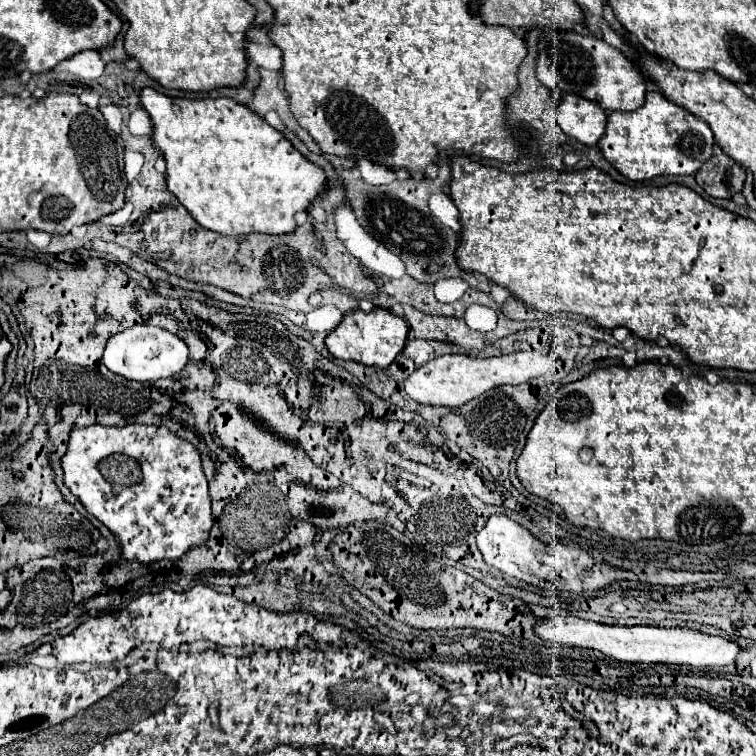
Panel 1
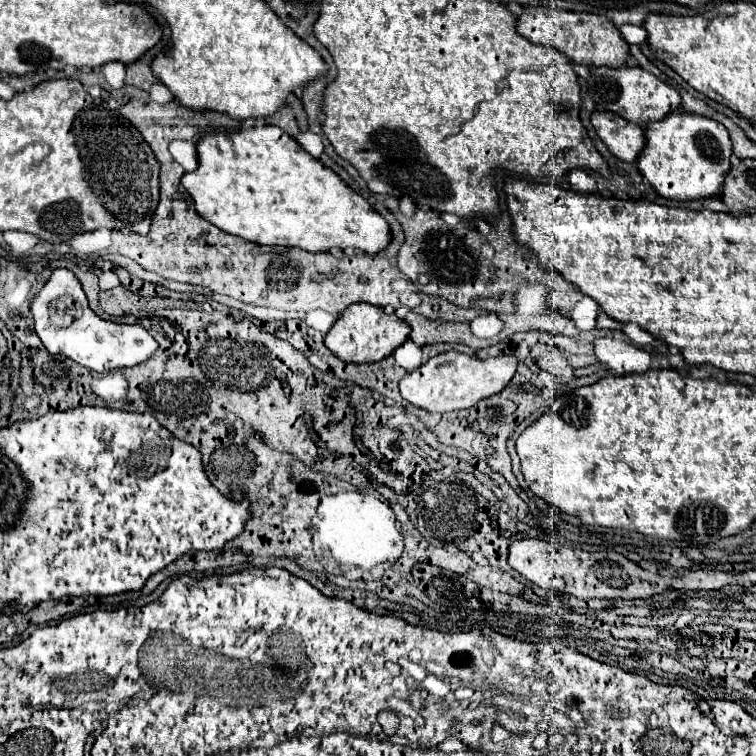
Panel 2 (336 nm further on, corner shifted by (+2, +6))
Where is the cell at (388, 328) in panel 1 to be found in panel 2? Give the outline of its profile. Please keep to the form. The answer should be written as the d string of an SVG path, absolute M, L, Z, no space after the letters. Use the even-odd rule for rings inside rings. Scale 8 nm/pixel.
M351 304L325 336L325 346L343 362L379 362L409 338L409 324L373 304Z

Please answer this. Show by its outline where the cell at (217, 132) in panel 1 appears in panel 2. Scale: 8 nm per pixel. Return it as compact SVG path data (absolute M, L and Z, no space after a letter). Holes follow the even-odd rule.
M255 126L239 132L207 132L199 144L199 168L183 176L183 186L195 200L197 214L227 234L267 246L297 246L307 252L331 252L331 248L355 248L369 256L391 242L387 220L349 188L331 168L307 154L277 126Z

